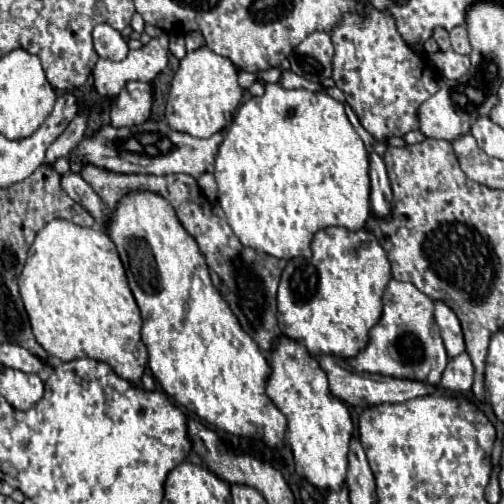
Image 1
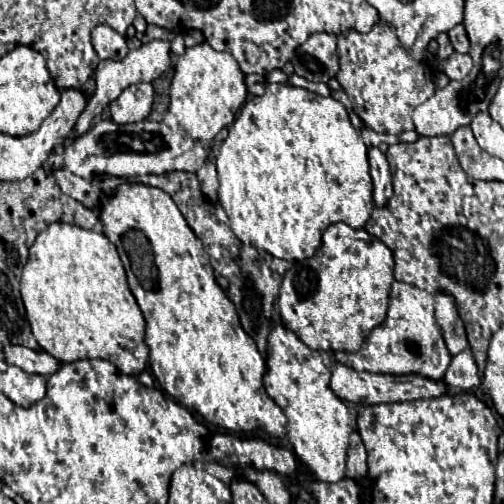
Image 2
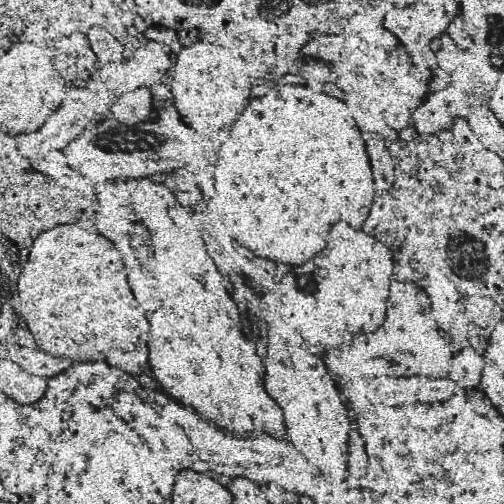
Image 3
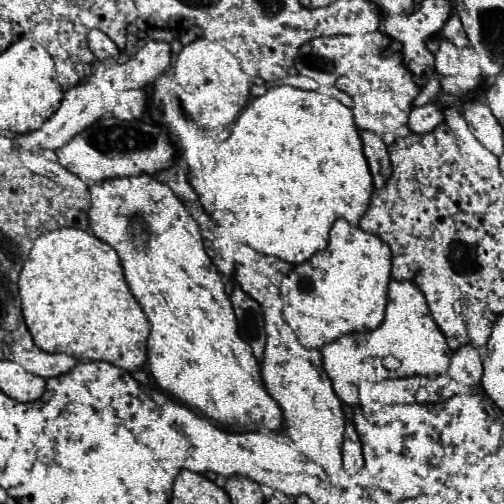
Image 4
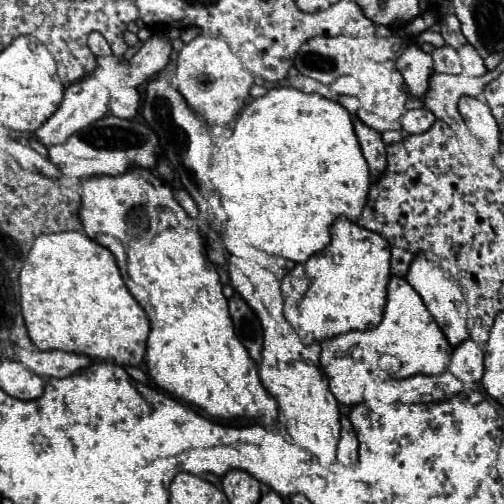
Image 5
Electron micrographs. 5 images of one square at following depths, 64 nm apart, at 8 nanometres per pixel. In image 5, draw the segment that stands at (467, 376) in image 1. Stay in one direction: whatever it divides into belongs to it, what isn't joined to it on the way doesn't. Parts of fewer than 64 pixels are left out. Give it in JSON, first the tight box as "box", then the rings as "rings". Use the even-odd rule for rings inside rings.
{"box":[448,338,484,384],"rings":[[[468,338],[466,342],[462,342],[460,346],[454,348],[448,370],[464,384],[480,382],[480,378],[484,374],[484,352],[478,348],[478,344],[474,340]]]}

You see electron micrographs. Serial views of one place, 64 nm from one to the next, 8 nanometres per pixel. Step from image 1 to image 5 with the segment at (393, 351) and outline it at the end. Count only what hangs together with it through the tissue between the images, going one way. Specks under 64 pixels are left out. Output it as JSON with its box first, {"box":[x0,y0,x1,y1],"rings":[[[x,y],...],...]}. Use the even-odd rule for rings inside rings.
{"box":[320,276,452,406],"rings":[[[398,276],[390,278],[384,318],[374,330],[346,332],[324,340],[320,346],[320,366],[330,380],[330,390],[336,400],[346,406],[360,404],[364,386],[378,378],[379,381],[386,381],[408,378],[414,374],[438,376],[448,368],[452,356],[452,346],[426,310],[420,294],[406,282],[406,278]],[[340,352],[348,352],[348,356],[342,356]]]}

